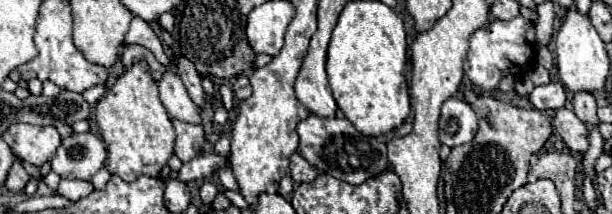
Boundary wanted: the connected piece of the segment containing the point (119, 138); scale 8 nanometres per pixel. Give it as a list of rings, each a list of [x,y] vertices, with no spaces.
[[[145,61],[127,69],[115,85],[101,97],[95,107],[99,133],[107,143],[107,171],[125,181],[135,181],[139,175],[155,177],[161,173],[167,159],[173,155],[175,131],[173,123],[159,99],[157,83],[149,75]]]

